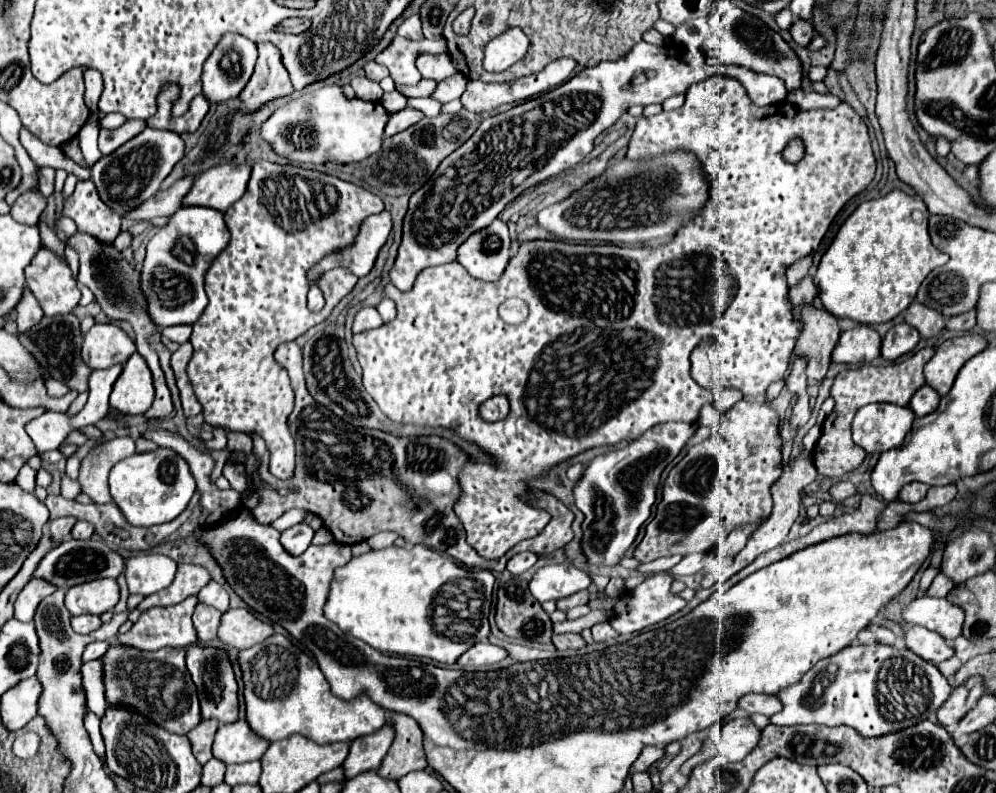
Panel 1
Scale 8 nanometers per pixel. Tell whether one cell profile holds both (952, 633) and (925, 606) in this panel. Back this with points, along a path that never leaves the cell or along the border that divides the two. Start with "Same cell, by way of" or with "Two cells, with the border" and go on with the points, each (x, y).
Same cell, by way of (940, 619)

